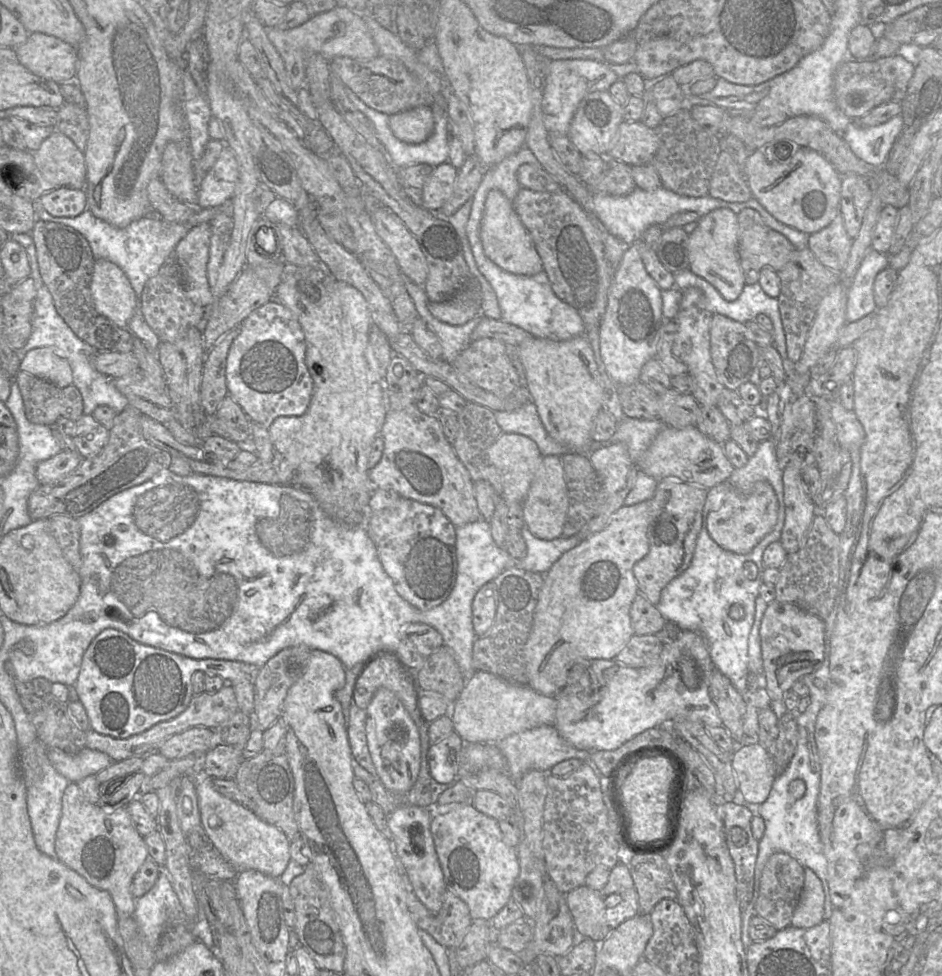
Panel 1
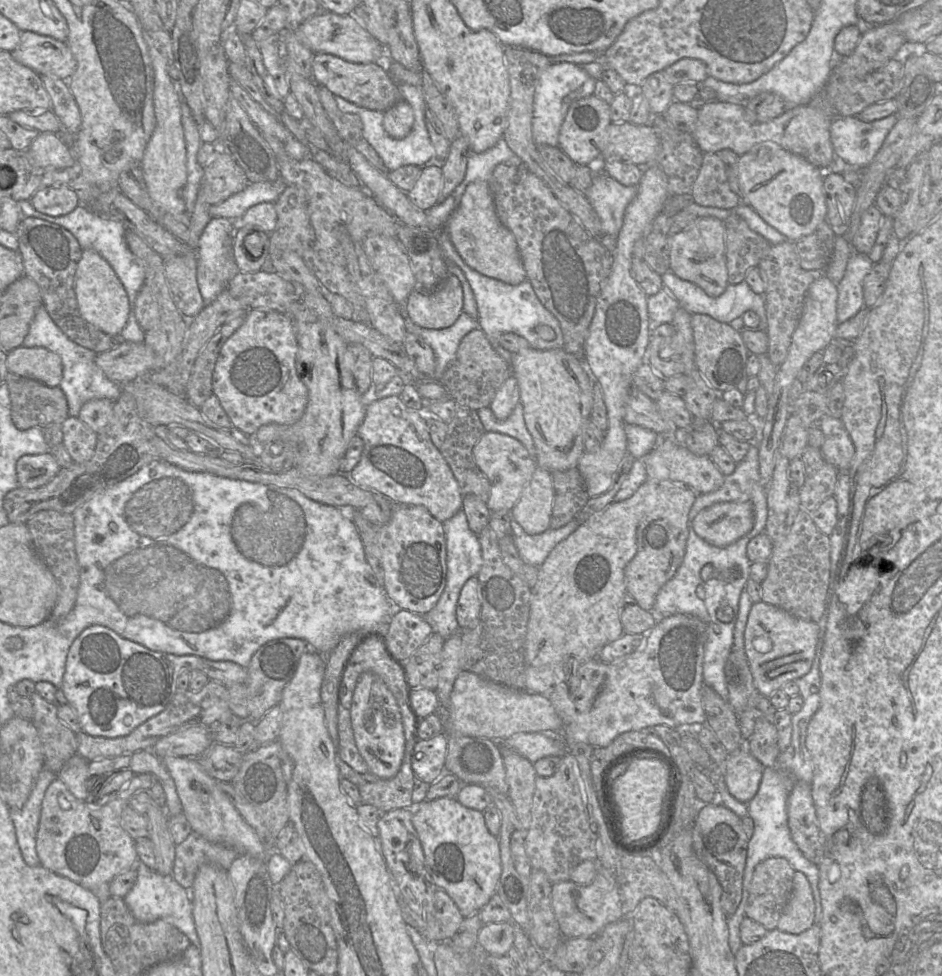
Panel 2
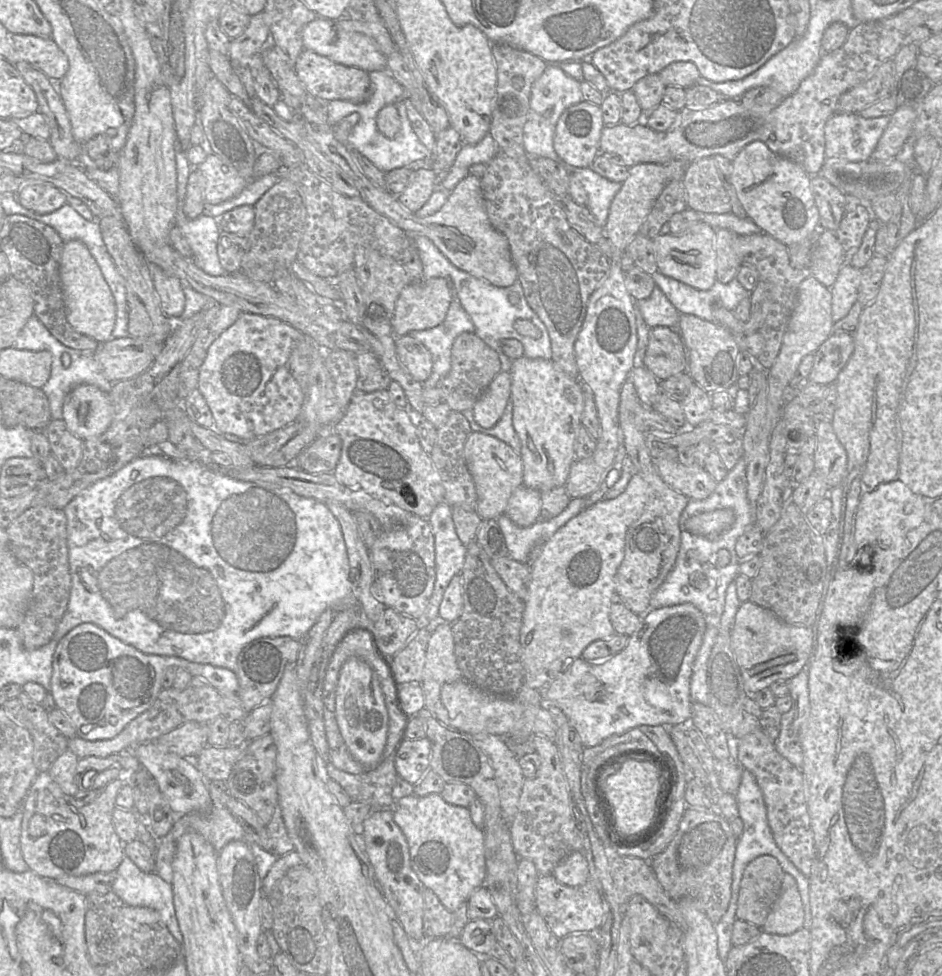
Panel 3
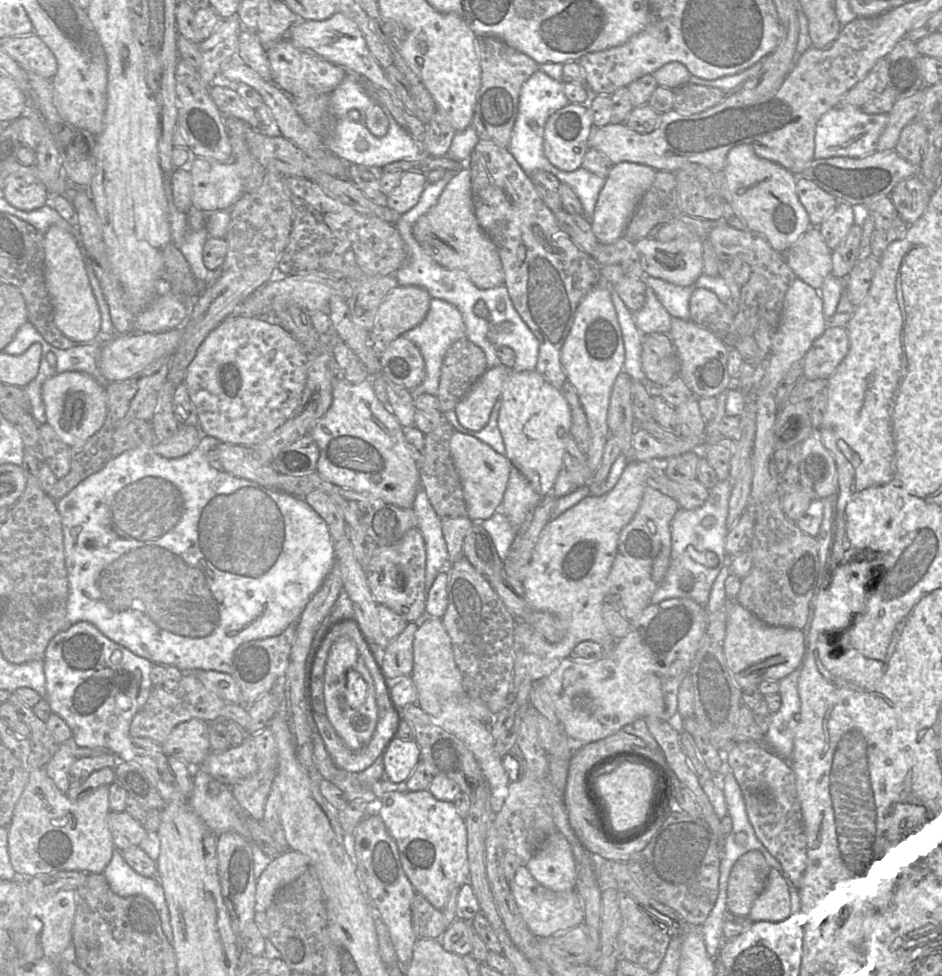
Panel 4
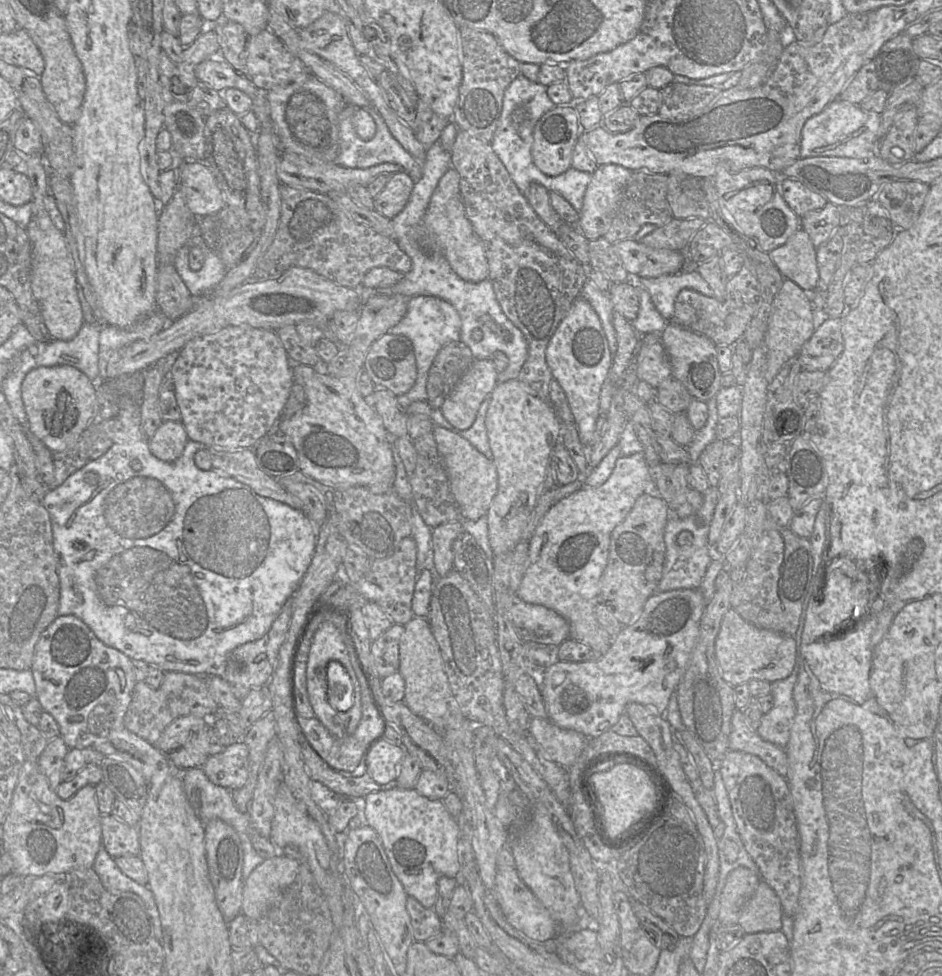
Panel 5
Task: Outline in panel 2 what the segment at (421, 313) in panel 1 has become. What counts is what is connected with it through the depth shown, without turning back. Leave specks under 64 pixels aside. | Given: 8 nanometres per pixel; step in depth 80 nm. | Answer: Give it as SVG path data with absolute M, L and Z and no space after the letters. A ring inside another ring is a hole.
M463 312L458 319L447 328L441 329L426 329L419 327L418 325L408 322L407 331L415 335L420 336L427 344L431 346L435 354L435 369L432 374L433 379L440 380L444 373L448 370L451 363L454 361L457 349L463 337L475 329L479 329L479 324L476 318L469 316L467 313Z

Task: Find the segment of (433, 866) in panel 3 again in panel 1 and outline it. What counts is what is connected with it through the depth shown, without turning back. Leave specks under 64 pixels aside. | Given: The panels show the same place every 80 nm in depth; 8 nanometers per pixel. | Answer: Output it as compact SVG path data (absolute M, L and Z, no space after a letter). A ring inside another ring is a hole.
M435 804L430 809L433 814L430 829L447 890L466 902L469 915L474 920L490 920L511 900L512 888L520 872L516 848L505 843L498 820L481 813L471 805Z

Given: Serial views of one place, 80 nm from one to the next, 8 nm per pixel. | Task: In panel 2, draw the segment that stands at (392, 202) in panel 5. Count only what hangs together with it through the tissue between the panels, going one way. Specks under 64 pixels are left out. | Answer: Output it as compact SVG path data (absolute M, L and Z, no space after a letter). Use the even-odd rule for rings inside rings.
M441 165L424 166L414 187L407 192L407 195L415 206L428 210L439 202L443 187Z

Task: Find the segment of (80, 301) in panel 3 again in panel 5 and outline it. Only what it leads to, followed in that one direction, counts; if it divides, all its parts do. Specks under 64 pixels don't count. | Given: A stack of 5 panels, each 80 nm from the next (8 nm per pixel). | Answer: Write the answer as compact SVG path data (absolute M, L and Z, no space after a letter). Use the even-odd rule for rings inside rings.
M38 211L25 229L32 247L32 292L39 303L44 323L54 339L71 340L85 323L78 284L84 288L88 283L87 275L78 260L77 251L71 252L63 232L54 225L46 211Z

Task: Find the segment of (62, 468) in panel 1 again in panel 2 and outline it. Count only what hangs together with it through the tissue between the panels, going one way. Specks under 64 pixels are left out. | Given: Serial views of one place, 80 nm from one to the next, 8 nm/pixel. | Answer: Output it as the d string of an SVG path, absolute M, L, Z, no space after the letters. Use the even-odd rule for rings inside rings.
M51 452L40 455L24 455L16 462L18 487L36 489L48 483L61 469Z

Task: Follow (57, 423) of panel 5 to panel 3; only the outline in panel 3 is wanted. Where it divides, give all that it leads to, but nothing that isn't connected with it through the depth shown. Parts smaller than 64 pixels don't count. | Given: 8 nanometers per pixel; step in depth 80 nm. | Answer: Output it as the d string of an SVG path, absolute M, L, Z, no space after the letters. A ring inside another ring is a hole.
M81 384L65 398L61 420L72 434L85 441L101 435L113 415L114 408L107 393L96 386Z

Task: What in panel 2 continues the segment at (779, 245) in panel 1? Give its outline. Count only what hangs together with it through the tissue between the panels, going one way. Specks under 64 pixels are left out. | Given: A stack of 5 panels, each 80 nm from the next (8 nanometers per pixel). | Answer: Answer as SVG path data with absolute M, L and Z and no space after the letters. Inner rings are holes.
M731 215L725 220L725 259L729 284L744 281L749 269L757 267L761 258L768 252L772 244L763 236L752 231L745 220Z

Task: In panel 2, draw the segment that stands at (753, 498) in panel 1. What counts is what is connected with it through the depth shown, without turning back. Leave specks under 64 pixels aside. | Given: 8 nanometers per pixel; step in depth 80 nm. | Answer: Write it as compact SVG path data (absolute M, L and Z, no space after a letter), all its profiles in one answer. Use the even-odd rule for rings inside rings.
M750 501L716 503L697 513L690 521L691 530L710 544L725 547L746 536L753 527L754 505Z

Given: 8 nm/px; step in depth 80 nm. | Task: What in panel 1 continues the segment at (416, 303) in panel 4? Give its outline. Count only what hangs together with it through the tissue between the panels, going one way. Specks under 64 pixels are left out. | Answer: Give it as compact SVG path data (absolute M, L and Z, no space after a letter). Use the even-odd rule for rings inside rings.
M480 275L471 280L454 295L443 302L429 302L428 310L433 317L450 325L461 325L475 317L500 319L500 308L491 285Z

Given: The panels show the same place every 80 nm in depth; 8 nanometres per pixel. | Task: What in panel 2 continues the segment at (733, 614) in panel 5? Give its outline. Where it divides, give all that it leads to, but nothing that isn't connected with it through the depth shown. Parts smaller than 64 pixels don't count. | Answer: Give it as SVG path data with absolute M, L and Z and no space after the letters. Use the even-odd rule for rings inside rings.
M754 602L749 610L744 629L744 649L755 688L770 697L782 686L807 674L816 656L820 633L817 622L795 617L766 602Z

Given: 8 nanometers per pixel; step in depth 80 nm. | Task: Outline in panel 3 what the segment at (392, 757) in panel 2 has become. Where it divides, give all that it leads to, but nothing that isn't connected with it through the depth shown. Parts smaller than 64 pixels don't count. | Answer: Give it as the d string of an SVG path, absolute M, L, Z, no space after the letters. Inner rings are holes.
M358 657L348 658L340 669L334 713L339 731L354 759L368 768L375 768L384 759L389 717L376 672Z

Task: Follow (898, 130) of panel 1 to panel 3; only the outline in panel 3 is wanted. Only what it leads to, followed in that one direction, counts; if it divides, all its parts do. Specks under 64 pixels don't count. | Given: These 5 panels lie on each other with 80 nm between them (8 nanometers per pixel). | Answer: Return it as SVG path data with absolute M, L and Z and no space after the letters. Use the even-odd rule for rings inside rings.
M835 113L824 127L825 156L850 162L871 159L890 117L863 118L858 113Z

